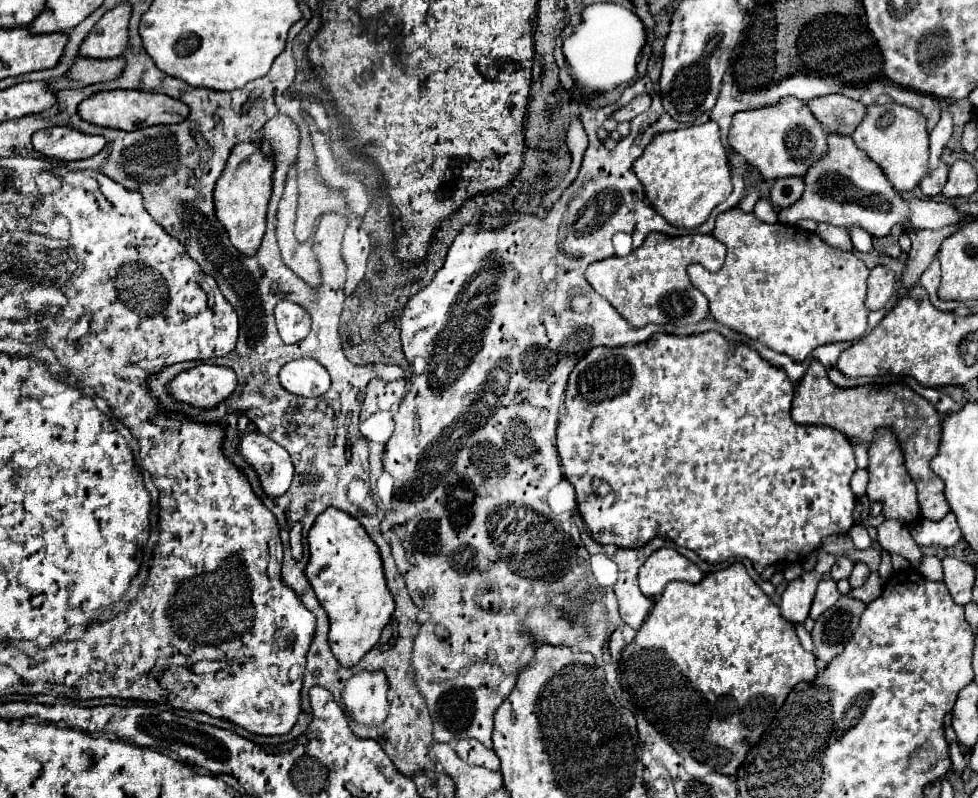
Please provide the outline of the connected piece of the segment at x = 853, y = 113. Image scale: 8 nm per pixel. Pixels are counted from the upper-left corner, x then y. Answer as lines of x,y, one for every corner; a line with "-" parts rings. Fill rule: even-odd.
828,94
806,102
816,120
828,128
828,132
852,134
864,118
864,104
842,94

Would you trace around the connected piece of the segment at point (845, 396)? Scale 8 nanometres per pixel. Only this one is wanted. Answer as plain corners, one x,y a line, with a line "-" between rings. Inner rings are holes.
812,360
808,372
796,386
792,400
792,420
798,424
826,424
858,442
870,442
876,428
890,426
904,450
906,470
918,488
922,516
926,520
940,520
940,516
948,514
950,508
944,498
944,484
938,476
932,476
930,470
930,460
936,456
940,442
940,416
936,414
934,406
926,398
918,396
910,386
886,384
880,386
880,394
878,390
872,392
870,386
836,388
836,384
828,380
826,368
820,364
820,360

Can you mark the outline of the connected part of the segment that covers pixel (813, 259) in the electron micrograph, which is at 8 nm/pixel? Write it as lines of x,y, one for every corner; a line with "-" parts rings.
738,206
718,214
716,218
716,228
712,232
714,238
718,238
720,242
724,242
726,246
726,260
724,260
724,266
718,270
718,272
708,272
704,270
700,264
692,264
688,266
688,276
690,276
690,282
708,298
710,302
710,316
728,326
730,330
738,332
738,334
744,334
746,338
752,338
752,340
758,340
762,344
766,344
770,350
774,352
784,352
786,356
792,356
792,360
796,362
802,362
814,348
822,346
822,344
830,344
830,342
840,342
840,340
854,340
854,338
860,338
866,330
866,316
868,316
868,310
864,306
864,300
866,300
866,278
870,274
868,266
854,254
854,252
842,252
838,248
832,248
828,246
820,236
816,236
814,232
808,232
808,230
802,230
798,226
788,226
788,224
764,224
760,220
756,220
754,214
746,214
742,212

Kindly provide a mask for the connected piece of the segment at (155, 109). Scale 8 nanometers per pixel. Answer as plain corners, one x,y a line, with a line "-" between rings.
110,90
98,92
90,98
82,100
78,106
78,114
84,122
104,126
104,128
118,128
118,130
138,130
154,124
178,124
188,116
188,106
180,100
174,100
164,94
156,92
140,92
140,90

